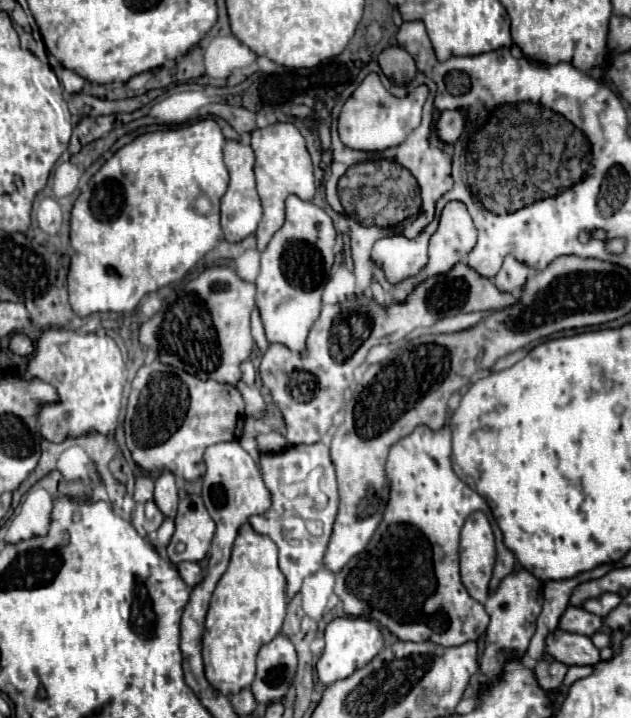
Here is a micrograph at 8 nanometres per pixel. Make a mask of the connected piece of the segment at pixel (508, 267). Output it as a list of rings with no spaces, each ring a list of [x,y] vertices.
[[[507,256],[501,270],[495,274],[495,286],[501,292],[517,294],[523,288],[527,276],[529,276],[529,268],[525,264],[517,264],[513,256]]]

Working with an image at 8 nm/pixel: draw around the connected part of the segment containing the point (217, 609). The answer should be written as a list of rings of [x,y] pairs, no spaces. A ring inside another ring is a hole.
[[[243,524],[233,544],[229,568],[213,592],[205,622],[205,676],[215,690],[233,696],[253,682],[257,652],[281,632],[285,612],[285,576],[277,566],[277,546],[269,536],[257,534],[251,524]]]

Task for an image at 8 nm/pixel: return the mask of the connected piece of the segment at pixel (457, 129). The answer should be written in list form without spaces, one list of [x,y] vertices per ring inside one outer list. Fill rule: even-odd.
[[[445,110],[441,112],[439,120],[437,120],[437,138],[445,144],[453,144],[465,126],[465,116],[457,110]]]

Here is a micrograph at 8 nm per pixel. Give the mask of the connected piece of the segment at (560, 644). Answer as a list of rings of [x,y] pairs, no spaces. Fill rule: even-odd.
[[[559,628],[547,636],[547,652],[567,666],[587,666],[601,662],[599,650],[595,650],[589,636],[571,634]]]

